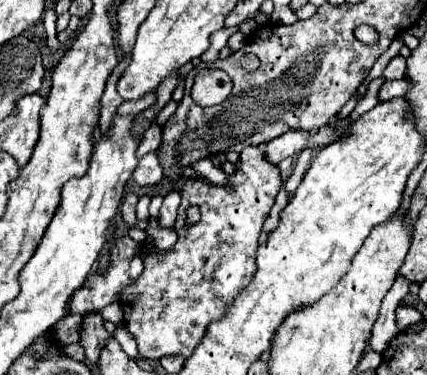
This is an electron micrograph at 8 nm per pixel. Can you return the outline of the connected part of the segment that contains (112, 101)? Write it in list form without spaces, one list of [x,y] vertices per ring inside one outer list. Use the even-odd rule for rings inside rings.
[[[130,57],[124,59],[124,61],[120,61],[120,63],[116,65],[116,69],[114,69],[112,75],[108,77],[106,89],[104,89],[104,93],[102,93],[102,99],[100,99],[100,129],[102,129],[102,135],[106,135],[106,133],[110,131],[112,119],[114,119],[114,115],[116,115],[116,109],[118,109],[120,103],[122,103],[120,95],[116,93],[116,83],[118,83],[118,79],[120,79],[118,75],[124,73],[124,69],[128,67],[128,63],[130,63]]]

